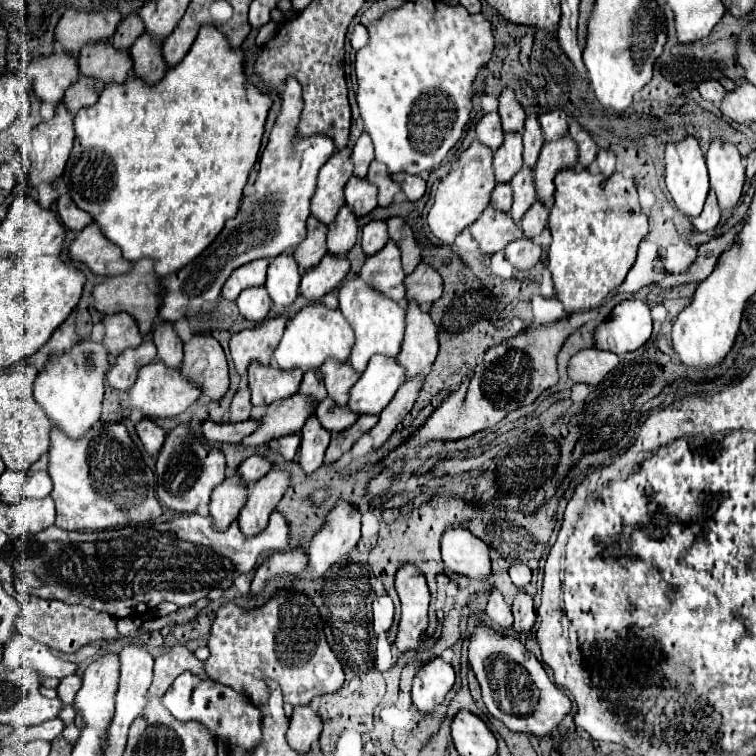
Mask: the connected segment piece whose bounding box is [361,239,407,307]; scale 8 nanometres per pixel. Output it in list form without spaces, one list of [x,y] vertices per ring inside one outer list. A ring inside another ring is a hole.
[[[389,239],[389,243],[379,253],[367,257],[361,269],[361,279],[373,285],[383,295],[397,301],[401,307],[407,305],[405,283],[403,283],[405,273],[401,269],[401,253],[399,253],[397,243],[393,243],[393,239]]]

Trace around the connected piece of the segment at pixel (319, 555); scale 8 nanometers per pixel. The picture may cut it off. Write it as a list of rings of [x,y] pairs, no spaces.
[[[339,499],[335,503],[335,507],[329,511],[329,515],[325,517],[323,527],[315,533],[315,537],[309,543],[309,571],[311,571],[311,575],[317,579],[331,565],[335,565],[341,557],[347,559],[349,551],[357,545],[359,537],[361,537],[361,513],[357,511],[355,505]]]

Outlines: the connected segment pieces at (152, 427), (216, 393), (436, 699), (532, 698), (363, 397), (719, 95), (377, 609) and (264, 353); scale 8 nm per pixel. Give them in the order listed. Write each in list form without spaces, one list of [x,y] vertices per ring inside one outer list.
[[[143,417],[143,419],[135,425],[135,429],[137,429],[137,435],[139,435],[139,439],[143,441],[147,453],[151,453],[151,455],[153,455],[153,453],[159,453],[163,441],[165,441],[165,431],[163,431],[159,425],[155,425],[151,419],[147,419],[147,417]]]
[[[193,335],[185,343],[185,359],[181,365],[185,377],[201,385],[203,395],[217,401],[229,389],[229,369],[223,347],[211,335]]]
[[[441,657],[419,665],[413,677],[413,703],[419,711],[431,711],[439,705],[455,683],[455,671]]]
[[[479,623],[469,637],[469,665],[481,685],[483,703],[489,713],[503,721],[511,731],[543,737],[549,731],[555,731],[571,711],[569,697],[549,679],[535,655],[529,653],[519,639],[505,637],[485,623]]]
[[[375,355],[369,359],[369,367],[363,371],[361,379],[353,385],[349,407],[359,415],[379,415],[395,397],[403,381],[405,371],[401,371],[397,357],[385,359],[385,355]]]
[[[701,81],[697,89],[699,89],[703,99],[711,99],[715,103],[719,103],[725,97],[725,89],[719,81]]]
[[[379,595],[373,599],[373,631],[375,635],[387,633],[389,627],[393,625],[393,615],[395,607],[389,595]]]
[[[279,315],[273,319],[265,319],[265,323],[259,323],[253,329],[243,329],[231,337],[231,357],[239,375],[247,373],[251,361],[269,365],[269,359],[281,341],[285,325],[287,317]]]

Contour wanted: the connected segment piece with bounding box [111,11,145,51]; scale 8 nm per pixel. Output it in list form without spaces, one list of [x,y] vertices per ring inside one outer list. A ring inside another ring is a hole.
[[[133,11],[131,15],[127,15],[127,17],[119,23],[119,27],[117,27],[117,31],[115,31],[115,35],[113,35],[111,41],[113,41],[115,47],[127,51],[127,49],[133,45],[133,41],[135,41],[143,31],[145,31],[145,29],[143,29],[141,17],[137,15],[137,11]]]

